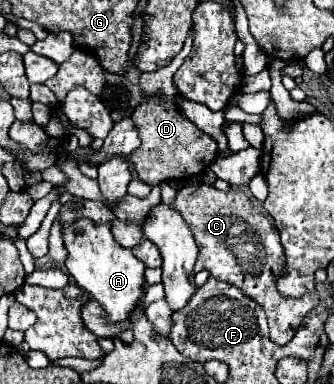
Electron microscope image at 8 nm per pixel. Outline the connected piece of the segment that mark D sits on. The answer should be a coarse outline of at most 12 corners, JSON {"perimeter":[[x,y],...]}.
{"perimeter":[[170,65],[140,75],[130,117],[142,143],[128,161],[150,187],[198,175],[216,141],[176,105]]}

